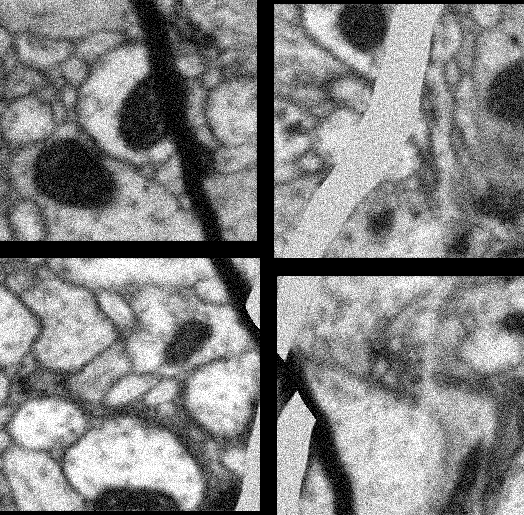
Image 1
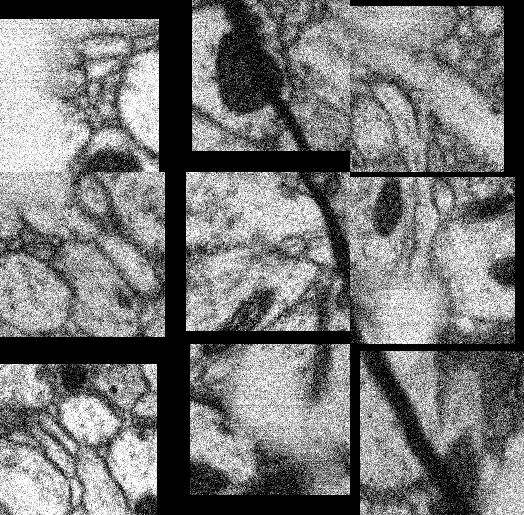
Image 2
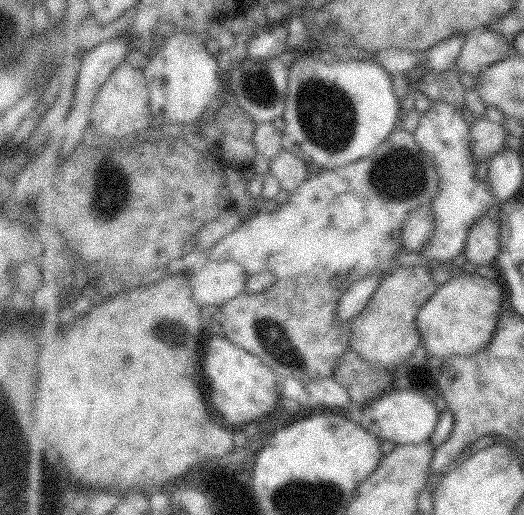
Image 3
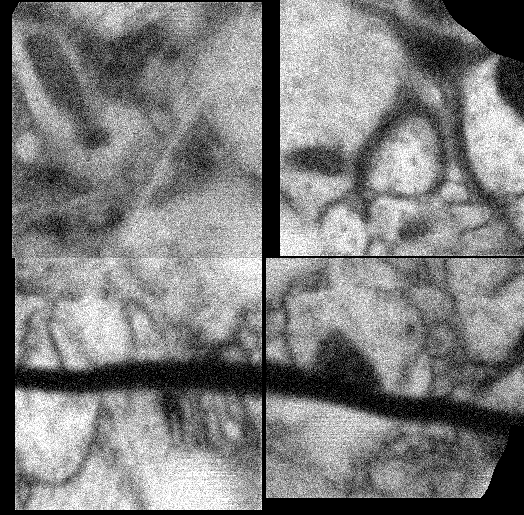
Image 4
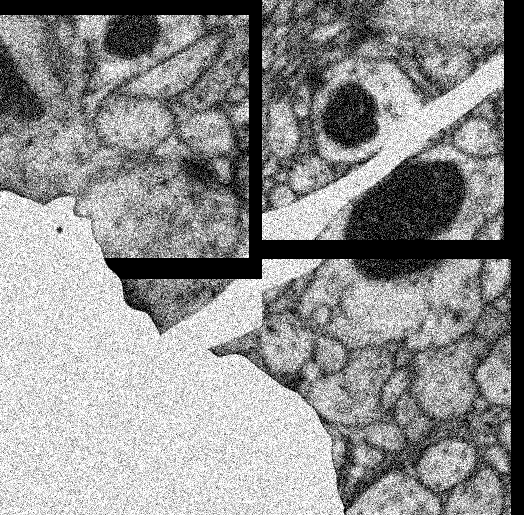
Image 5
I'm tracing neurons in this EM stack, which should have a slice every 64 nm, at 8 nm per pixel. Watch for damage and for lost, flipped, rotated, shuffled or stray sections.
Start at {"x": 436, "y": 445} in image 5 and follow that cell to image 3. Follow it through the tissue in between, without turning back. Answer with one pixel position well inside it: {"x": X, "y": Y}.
{"x": 402, "y": 416}

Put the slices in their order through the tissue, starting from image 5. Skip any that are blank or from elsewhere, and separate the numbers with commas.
5, 4, 1, 3, 2

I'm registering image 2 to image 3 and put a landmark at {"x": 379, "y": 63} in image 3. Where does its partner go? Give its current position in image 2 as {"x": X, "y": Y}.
{"x": 141, "y": 48}

